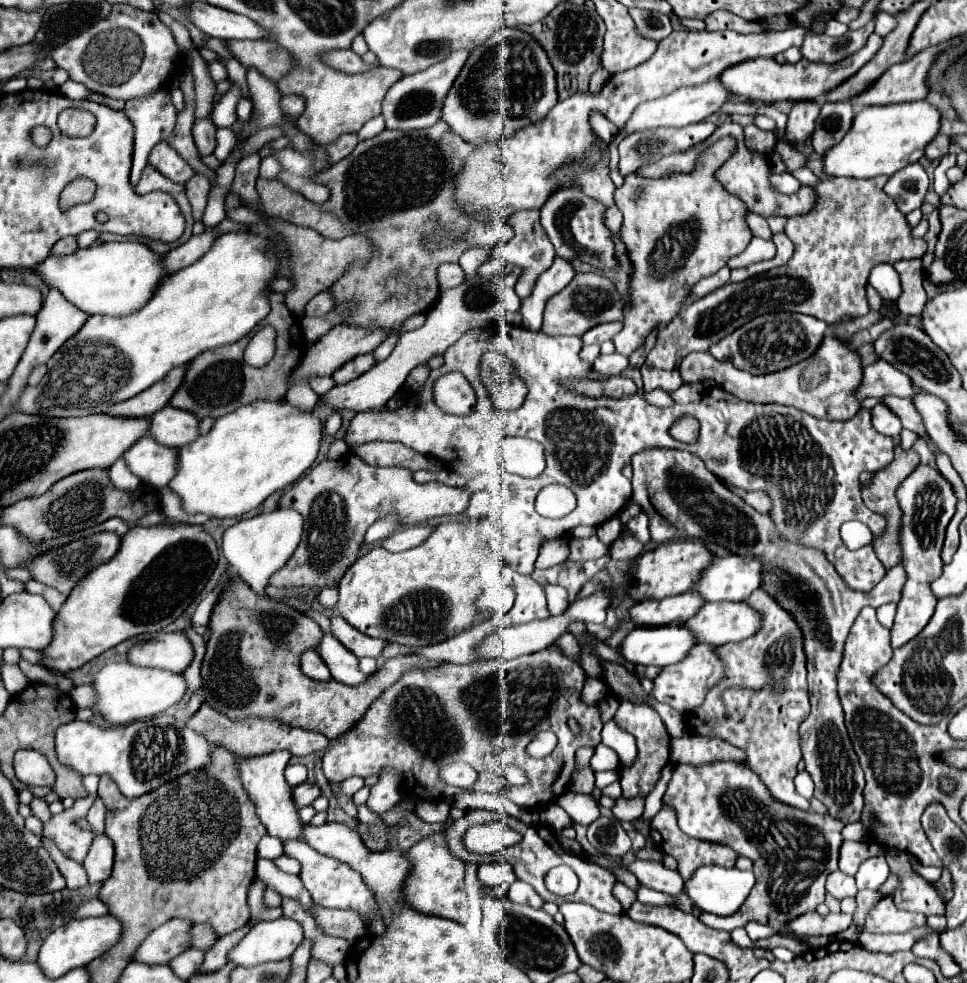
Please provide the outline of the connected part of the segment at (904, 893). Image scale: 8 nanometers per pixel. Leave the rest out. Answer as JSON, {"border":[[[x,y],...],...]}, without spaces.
{"border":[[[888,850],[886,854],[890,871],[900,878],[896,890],[892,892],[894,904],[900,910],[910,910],[910,912],[922,912],[926,916],[932,914],[944,914],[944,902],[934,890],[930,882],[914,874],[908,856],[904,852],[892,852]]]}

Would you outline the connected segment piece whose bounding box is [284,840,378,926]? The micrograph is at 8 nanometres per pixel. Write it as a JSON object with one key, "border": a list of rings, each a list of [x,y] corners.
{"border":[[[298,840],[286,842],[286,844],[284,844],[284,852],[286,852],[288,856],[296,858],[296,860],[302,864],[300,880],[302,880],[302,884],[306,886],[306,890],[310,892],[314,904],[318,904],[318,906],[322,906],[322,908],[350,908],[357,910],[367,926],[378,918],[378,914],[376,914],[376,902],[374,902],[372,892],[370,892],[368,886],[362,882],[362,876],[360,876],[358,872],[354,872],[350,866],[346,866],[346,864],[340,862],[340,860],[322,856],[320,852],[316,852],[314,848],[310,848],[306,842],[298,842]]]}

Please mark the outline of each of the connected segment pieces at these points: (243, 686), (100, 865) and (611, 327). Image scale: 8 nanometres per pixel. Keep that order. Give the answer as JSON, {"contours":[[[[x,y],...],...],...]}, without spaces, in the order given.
{"contours":[[[[234,576],[228,588],[224,590],[220,602],[216,604],[210,620],[212,634],[208,638],[208,650],[202,664],[202,688],[206,690],[206,702],[222,712],[224,716],[230,716],[230,720],[246,720],[246,718],[272,718],[280,720],[286,726],[296,726],[312,732],[324,734],[328,740],[338,738],[346,730],[350,730],[368,710],[368,706],[384,692],[384,688],[392,686],[400,676],[412,668],[436,668],[440,662],[428,660],[424,656],[398,656],[392,660],[386,660],[384,668],[377,669],[360,686],[346,686],[336,680],[328,682],[316,682],[308,676],[302,676],[300,672],[300,656],[302,652],[314,648],[322,640],[320,626],[308,618],[306,614],[300,614],[276,600],[264,598],[254,594],[240,576]]],[[[96,836],[88,856],[84,858],[84,868],[88,874],[88,880],[94,882],[104,882],[110,872],[112,872],[112,864],[114,864],[114,846],[112,840],[108,840],[108,836]]],[[[608,322],[608,324],[598,324],[592,328],[588,334],[584,334],[584,344],[602,344],[604,340],[612,340],[622,328],[622,322]]]]}

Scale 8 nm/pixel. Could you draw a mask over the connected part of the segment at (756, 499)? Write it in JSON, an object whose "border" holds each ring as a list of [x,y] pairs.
{"border":[[[732,488],[738,496],[742,496],[752,508],[756,508],[760,514],[768,514],[770,510],[772,510],[772,500],[770,500],[770,496],[766,494],[766,492],[744,492],[744,490],[736,490],[736,488]]]}

